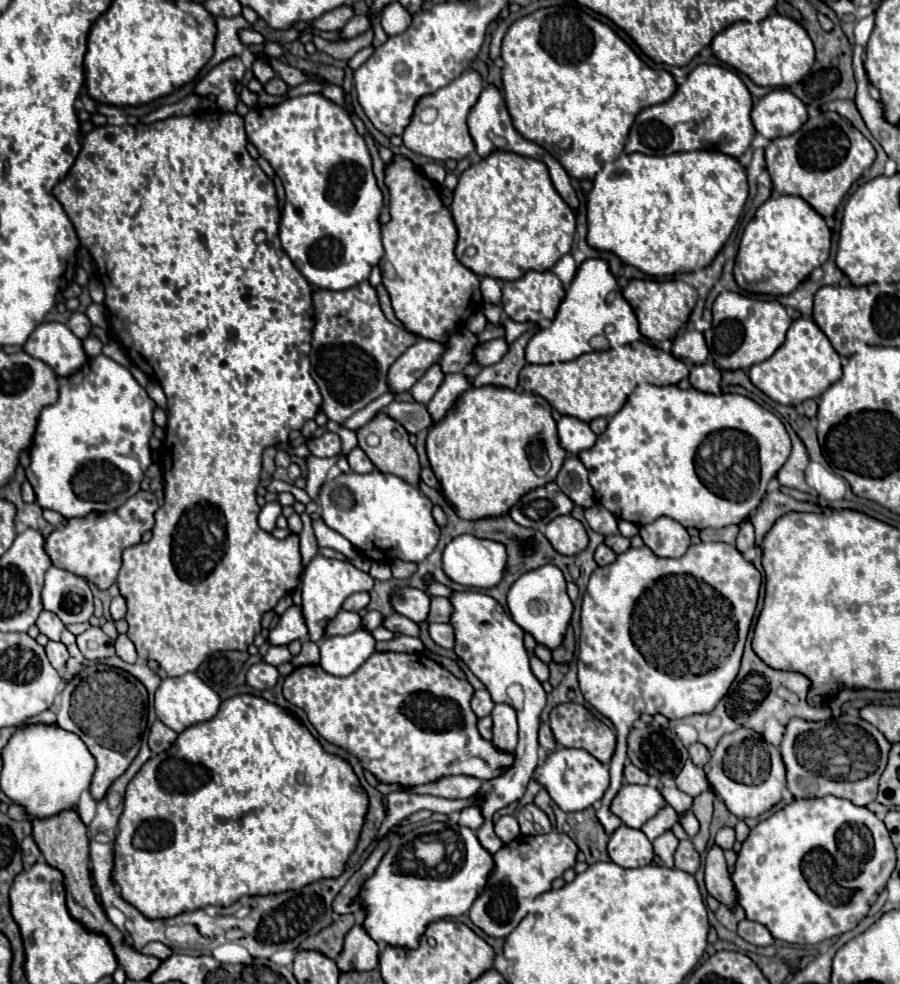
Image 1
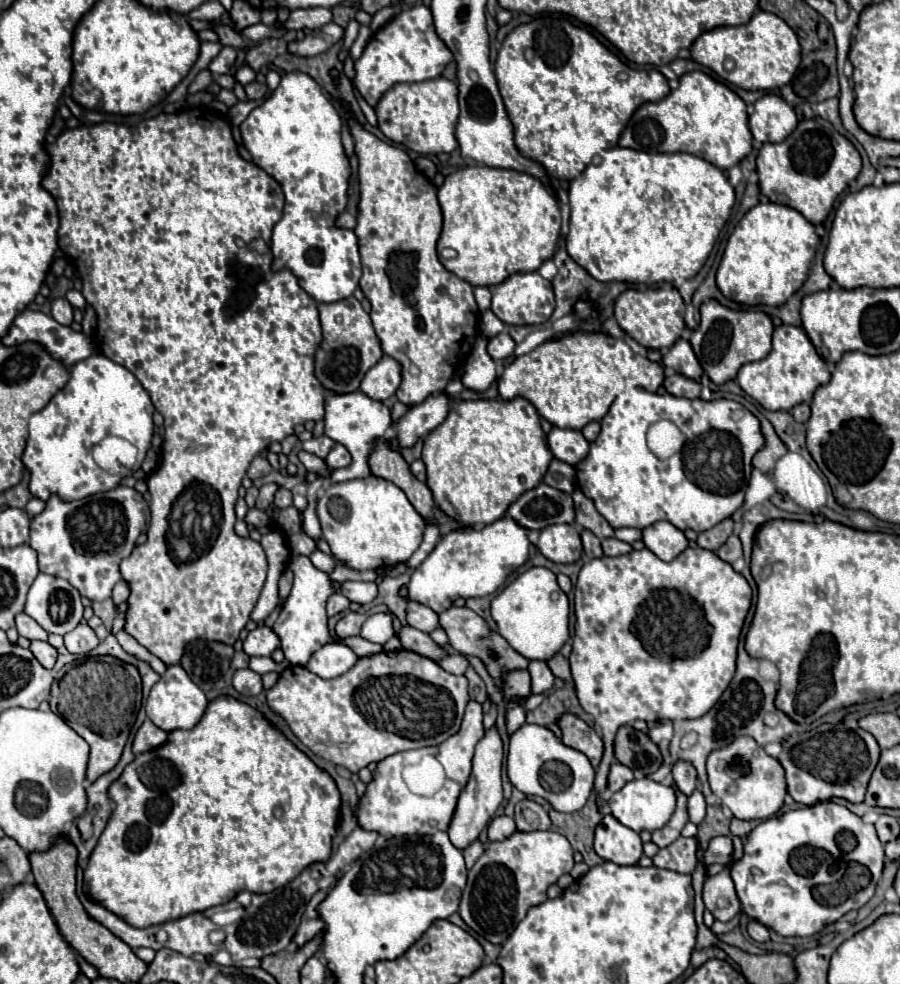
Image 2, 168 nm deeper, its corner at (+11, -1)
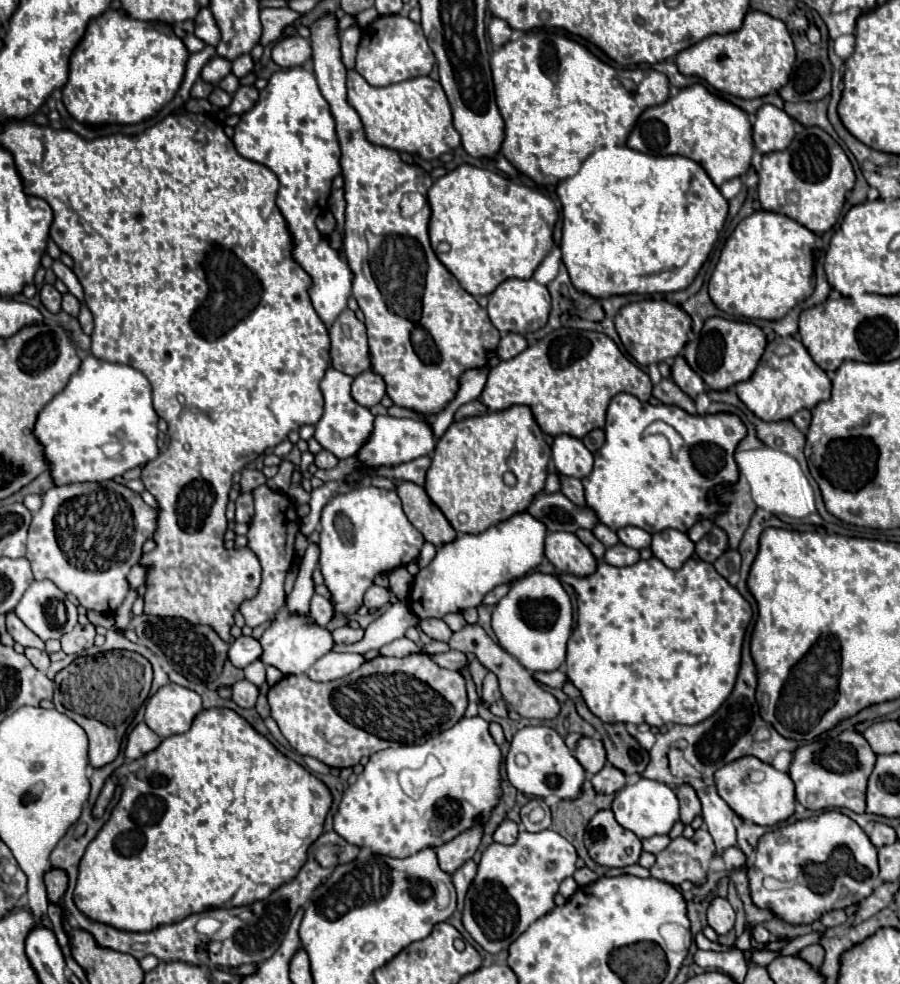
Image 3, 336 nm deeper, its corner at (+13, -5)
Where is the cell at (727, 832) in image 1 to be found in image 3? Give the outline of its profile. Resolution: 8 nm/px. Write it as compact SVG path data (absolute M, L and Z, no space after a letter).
M731 847L731 849L727 849L727 853L723 853L723 861L725 861L725 865L727 865L729 871L735 871L735 869L743 869L745 867L747 857L743 855L741 849Z

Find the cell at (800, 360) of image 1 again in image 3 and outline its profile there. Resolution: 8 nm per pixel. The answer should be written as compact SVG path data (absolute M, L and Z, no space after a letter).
M775 337L775 341L767 345L755 373L735 389L747 409L761 421L783 421L791 419L791 415L801 409L813 409L817 403L825 401L831 395L831 379L811 359L799 339Z

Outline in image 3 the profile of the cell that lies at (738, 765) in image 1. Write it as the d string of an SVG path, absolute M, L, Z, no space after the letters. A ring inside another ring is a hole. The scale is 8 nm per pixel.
M743 757L719 769L715 773L715 785L719 795L727 801L727 805L731 805L731 809L743 821L749 821L755 825L777 825L787 821L795 813L795 787L791 777L787 773L777 771L773 765L765 765L755 757ZM749 771L763 771L765 779L761 783L753 783L749 781Z

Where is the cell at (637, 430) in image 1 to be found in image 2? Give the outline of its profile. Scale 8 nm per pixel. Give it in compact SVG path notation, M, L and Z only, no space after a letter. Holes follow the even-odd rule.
M635 387L635 389L627 389L627 391L619 393L615 397L609 413L601 419L599 437L591 443L587 457L581 463L577 463L577 467L575 467L577 469L577 485L585 493L585 497L589 497L595 503L597 511L609 521L609 525L613 529L617 529L617 527L645 529L645 527L653 525L655 521L669 521L675 527L679 527L681 531L693 529L693 531L701 533L701 531L711 529L725 517L731 517L741 507L745 491L747 491L747 481L753 471L753 463L751 463L753 455L757 451L761 451L763 447L765 447L765 437L761 433L759 419L737 401L731 401L731 399L715 399L715 401L685 399L685 397L675 397L669 393L659 395L659 393L651 393L641 387ZM661 419L675 423L687 439L693 439L699 435L707 437L707 441L711 443L709 451L719 453L721 461L725 461L725 481L723 481L723 477L719 479L719 473L713 473L715 479L711 479L711 475L707 479L707 475L705 475L705 477L701 477L701 479L705 479L705 483L695 485L693 481L689 481L689 477L683 471L681 455L673 455L669 459L659 459L647 447L647 431L653 423L657 423Z

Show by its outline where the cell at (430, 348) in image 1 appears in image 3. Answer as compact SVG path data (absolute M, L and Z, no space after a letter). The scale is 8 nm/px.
M363 371L353 379L351 385L351 397L363 405L363 407L373 407L381 401L381 397L385 395L385 383L377 373L371 371Z

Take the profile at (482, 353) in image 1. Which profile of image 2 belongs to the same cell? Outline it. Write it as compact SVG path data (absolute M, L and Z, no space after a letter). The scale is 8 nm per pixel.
M507 329L495 337L489 339L489 345L487 345L487 353L491 355L493 361L501 361L501 359L507 359L511 357L515 351L515 343L513 339L507 335Z

